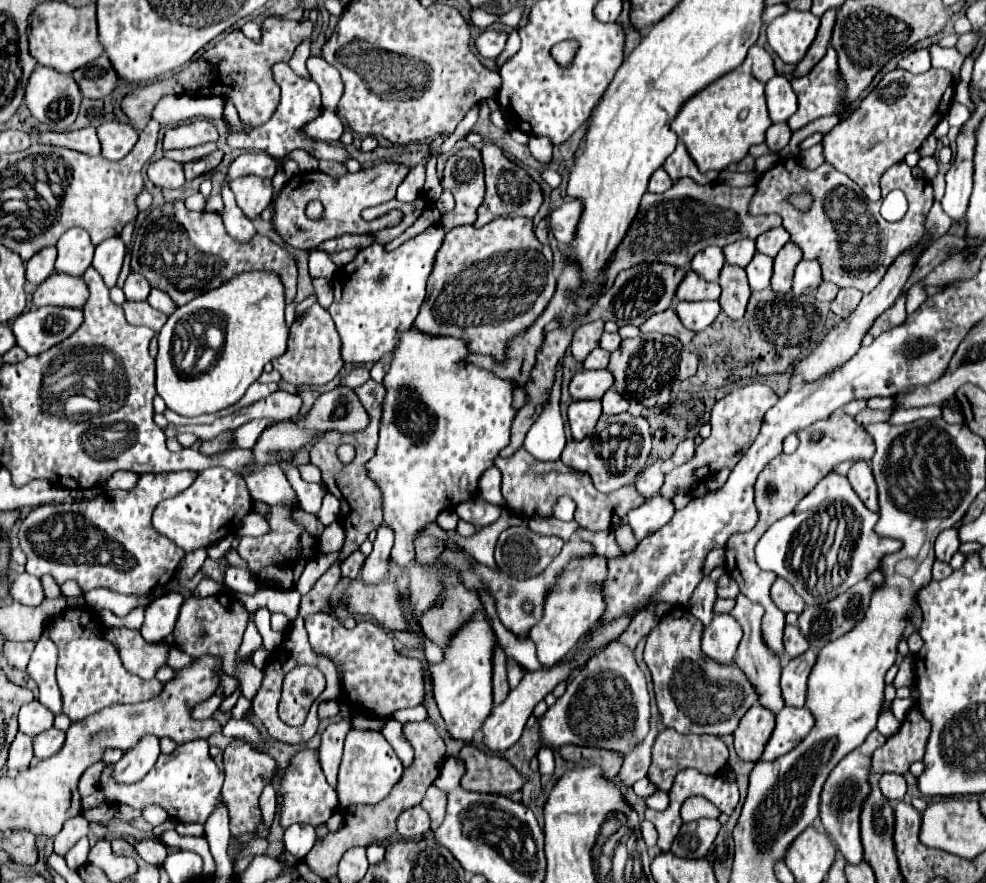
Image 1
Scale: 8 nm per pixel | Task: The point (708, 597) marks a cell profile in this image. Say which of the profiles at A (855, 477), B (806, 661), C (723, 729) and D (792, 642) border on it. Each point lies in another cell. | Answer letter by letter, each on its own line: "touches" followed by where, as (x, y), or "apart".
A: apart
B: apart
C: touches (694, 616)
D: apart

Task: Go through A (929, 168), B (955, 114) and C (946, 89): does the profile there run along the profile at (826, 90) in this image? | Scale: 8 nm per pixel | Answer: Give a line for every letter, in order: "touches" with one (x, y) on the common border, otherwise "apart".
A: apart
B: apart
C: touches (847, 117)

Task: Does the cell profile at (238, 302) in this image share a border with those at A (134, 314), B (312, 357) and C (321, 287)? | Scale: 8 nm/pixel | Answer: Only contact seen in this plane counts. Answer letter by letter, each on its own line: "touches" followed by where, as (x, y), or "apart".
A: touches (163, 325)
B: touches (285, 349)
C: apart

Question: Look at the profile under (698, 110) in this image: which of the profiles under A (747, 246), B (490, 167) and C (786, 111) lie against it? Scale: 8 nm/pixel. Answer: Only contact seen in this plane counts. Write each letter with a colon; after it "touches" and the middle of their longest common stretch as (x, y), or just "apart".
A: apart
B: apart
C: touches (766, 98)

